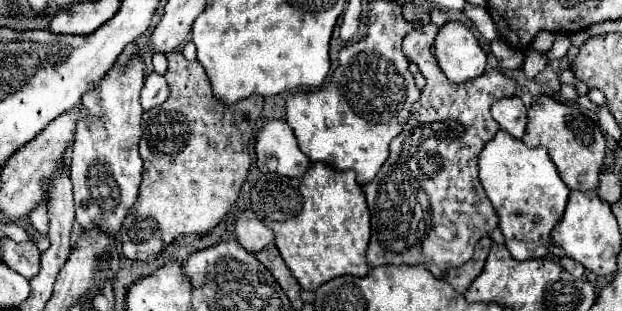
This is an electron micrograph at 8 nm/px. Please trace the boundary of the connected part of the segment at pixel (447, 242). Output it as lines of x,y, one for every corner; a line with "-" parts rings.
427,23
403,39
405,55
419,65
427,85
419,101
413,105
403,131
391,141
387,163
383,163
371,183
363,185
363,193
371,211
371,241
367,249
369,265
423,265
435,277
443,277
447,269
467,263
473,255
475,243
497,227
495,209
477,177
477,157
485,145
481,137
495,137
499,131
499,125
491,117
491,105
503,97
511,97
517,83
499,71
483,73
479,79
467,83
451,83
429,51
437,31
439,29
433,23

